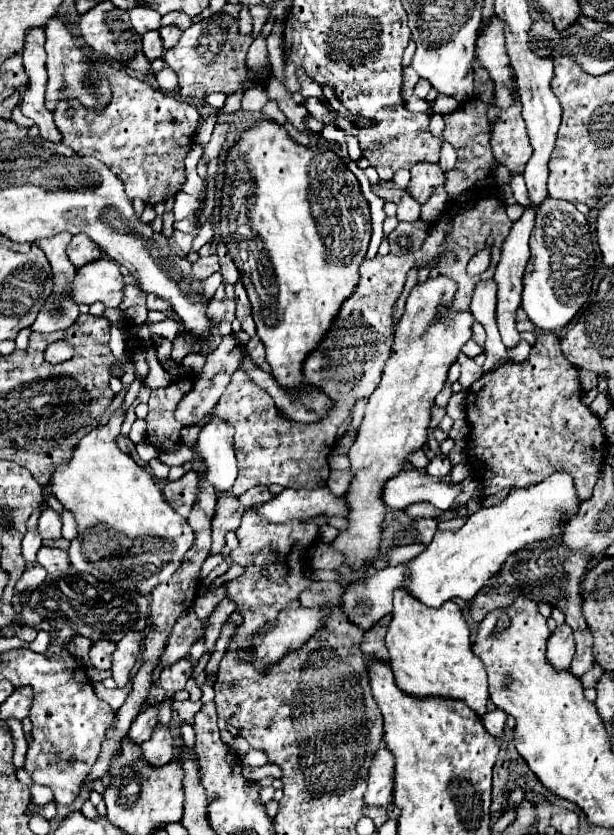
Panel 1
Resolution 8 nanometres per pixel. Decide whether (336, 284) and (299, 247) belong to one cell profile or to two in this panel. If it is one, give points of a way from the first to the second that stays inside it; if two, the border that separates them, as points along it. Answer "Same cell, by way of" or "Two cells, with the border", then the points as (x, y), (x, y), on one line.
Same cell, by way of (315, 269)

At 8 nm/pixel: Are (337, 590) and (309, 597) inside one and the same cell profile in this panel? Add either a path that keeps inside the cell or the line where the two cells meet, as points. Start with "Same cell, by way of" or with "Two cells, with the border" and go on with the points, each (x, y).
Same cell, by way of (323, 594)

